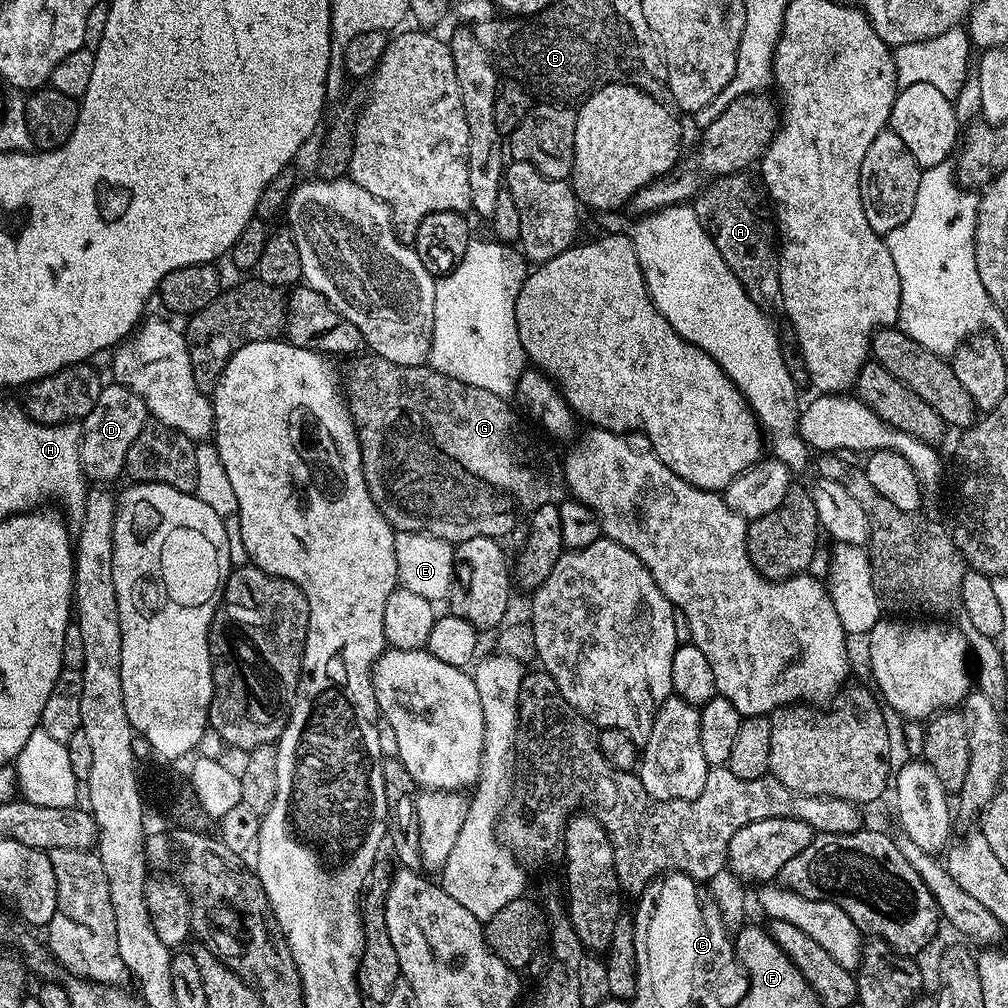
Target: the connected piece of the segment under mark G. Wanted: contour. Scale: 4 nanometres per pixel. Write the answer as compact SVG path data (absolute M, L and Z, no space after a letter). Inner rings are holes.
M364 354L356 359L351 361L353 364L349 366L348 372L346 368L342 387L358 434L362 470L366 478L366 486L370 490L370 498L376 503L378 510L382 510L385 518L392 523L396 532L421 532L427 536L442 538L453 546L466 542L470 538L483 536L501 538L511 530L520 517L531 517L533 512L537 512L539 508L547 504L559 505L560 501L569 495L568 483L564 481L564 466L561 457L555 456L534 433L524 429L525 421L521 413L515 407L512 409L505 397L490 394L490 390L478 390L478 386L470 386L466 382L458 382L446 374L435 372L430 366L419 368L398 366L394 362L386 362L386 358L371 354Z

